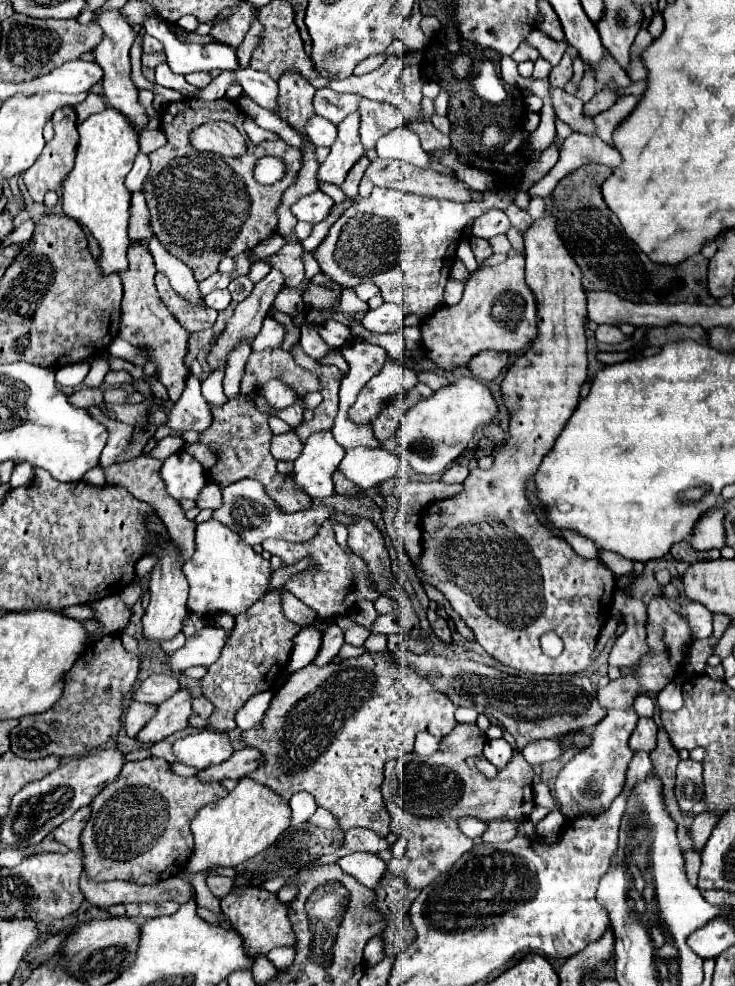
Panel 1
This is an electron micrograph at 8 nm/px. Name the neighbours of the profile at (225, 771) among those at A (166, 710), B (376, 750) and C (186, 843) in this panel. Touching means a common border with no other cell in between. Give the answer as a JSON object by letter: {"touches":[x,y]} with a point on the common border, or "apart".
{"A":"apart","B":{"touches":[260,754]},"C":{"touches":[207,780]}}

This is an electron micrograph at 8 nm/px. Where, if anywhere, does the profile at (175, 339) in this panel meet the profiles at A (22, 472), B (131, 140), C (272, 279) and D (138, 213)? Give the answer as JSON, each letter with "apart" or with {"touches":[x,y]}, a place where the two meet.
{"A":"apart","B":{"touches":[126,258]},"C":"apart","D":{"touches":[138,241]}}

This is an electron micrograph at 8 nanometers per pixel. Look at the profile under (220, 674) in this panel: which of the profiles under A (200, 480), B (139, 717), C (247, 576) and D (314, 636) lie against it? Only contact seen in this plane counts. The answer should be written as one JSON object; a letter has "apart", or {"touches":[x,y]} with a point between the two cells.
{"A":"apart","B":"apart","C":{"touches":[251,604]},"D":{"touches":[292,649]}}

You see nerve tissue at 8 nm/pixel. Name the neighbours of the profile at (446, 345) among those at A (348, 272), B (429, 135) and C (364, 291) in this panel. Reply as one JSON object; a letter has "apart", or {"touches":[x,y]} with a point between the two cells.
{"A":{"touches":[434,309]},"B":"apart","C":"apart"}

